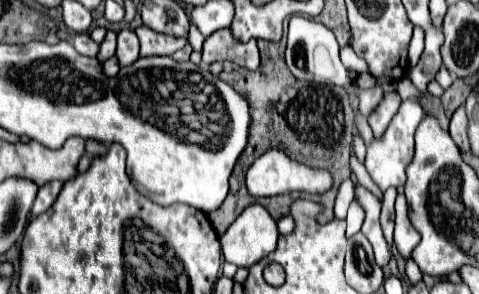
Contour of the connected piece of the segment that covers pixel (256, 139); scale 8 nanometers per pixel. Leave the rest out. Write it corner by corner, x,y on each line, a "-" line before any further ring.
258,41
262,63
258,71
246,71
246,69
234,69
232,63
222,63
222,73
218,75
222,81
226,81
236,93
240,93
248,105
250,105
250,133
248,133
248,145
242,151
240,159
234,165
232,177
230,177
230,195
228,201
216,211
210,213
212,227
218,235
222,235
228,225
242,213
242,209
248,203
260,203
268,209
268,213
274,219
280,219
282,215
288,215
288,207
292,199
304,197
304,195
276,195
276,197
262,197
256,199
246,193
246,171
248,167
268,149
284,149
284,153
304,165
326,169
332,173
332,189
322,195
312,195
314,201
324,205
324,213
320,213
318,221
328,223
334,219
334,199
338,193
338,187
344,179
348,179
348,119
350,119
350,103
348,95
344,95
344,89
328,87
328,85
312,85
304,81
296,81
292,73
288,73
288,67
284,65
284,51
268,51
268,41

